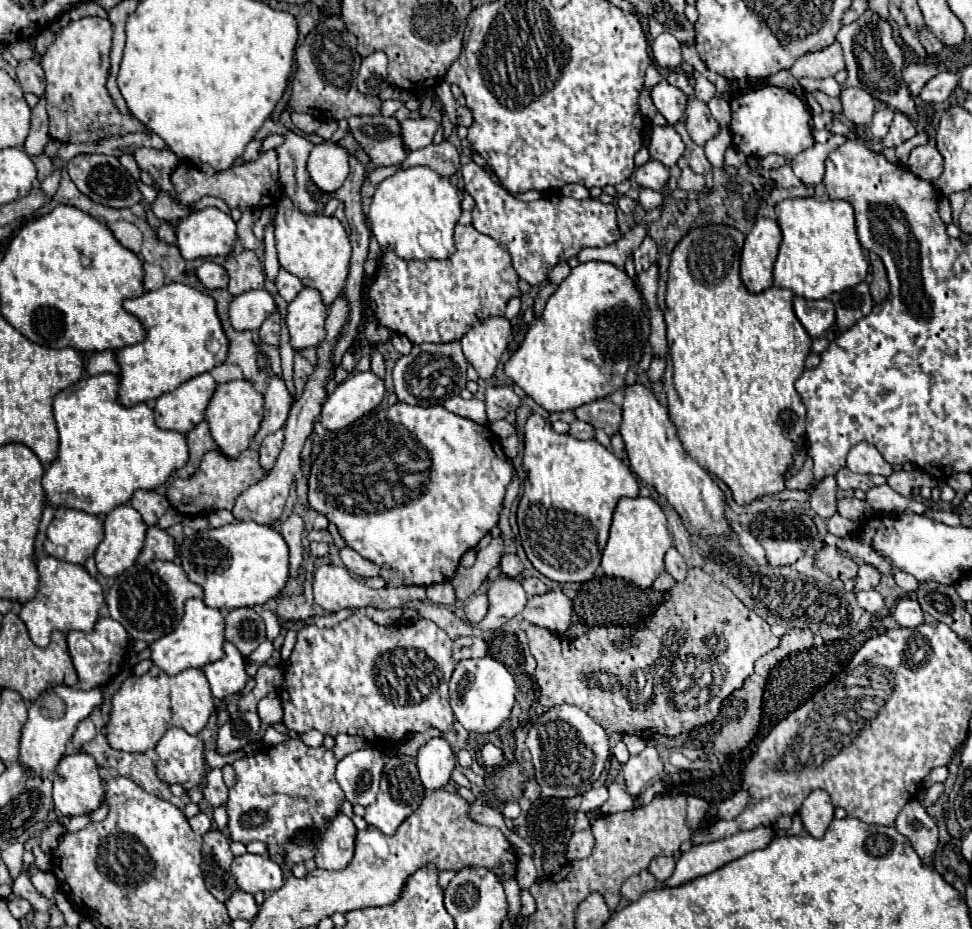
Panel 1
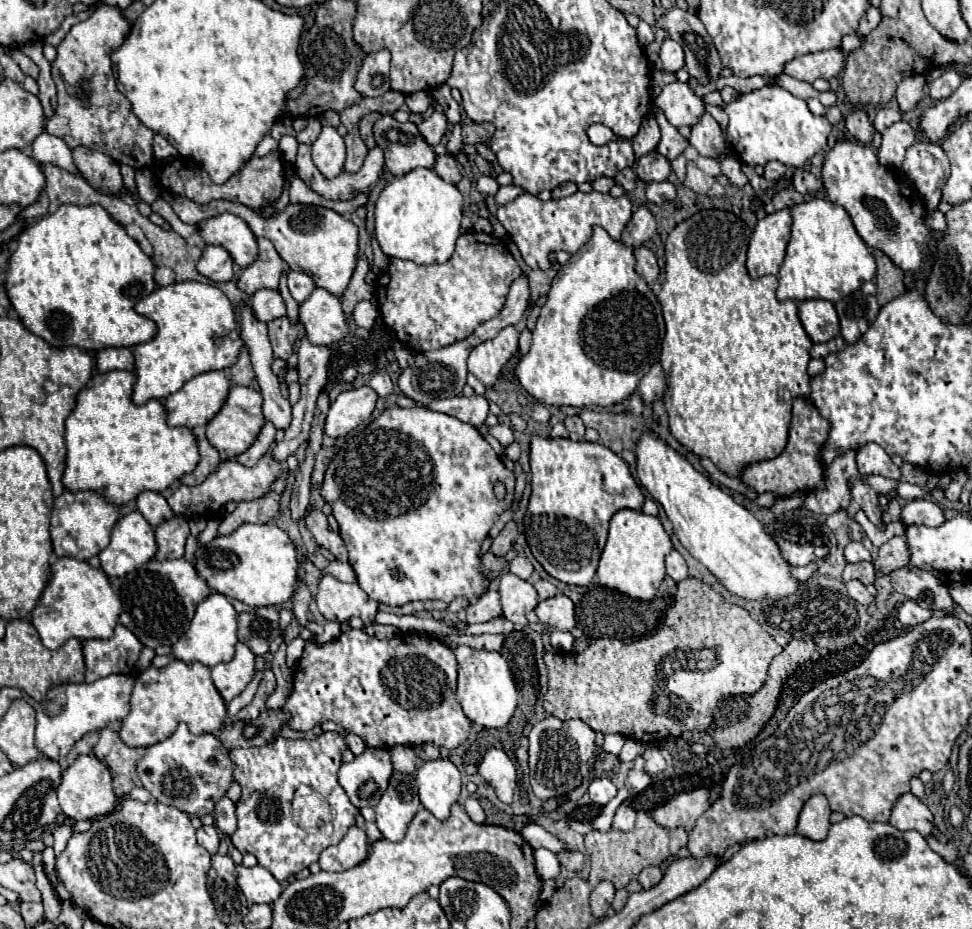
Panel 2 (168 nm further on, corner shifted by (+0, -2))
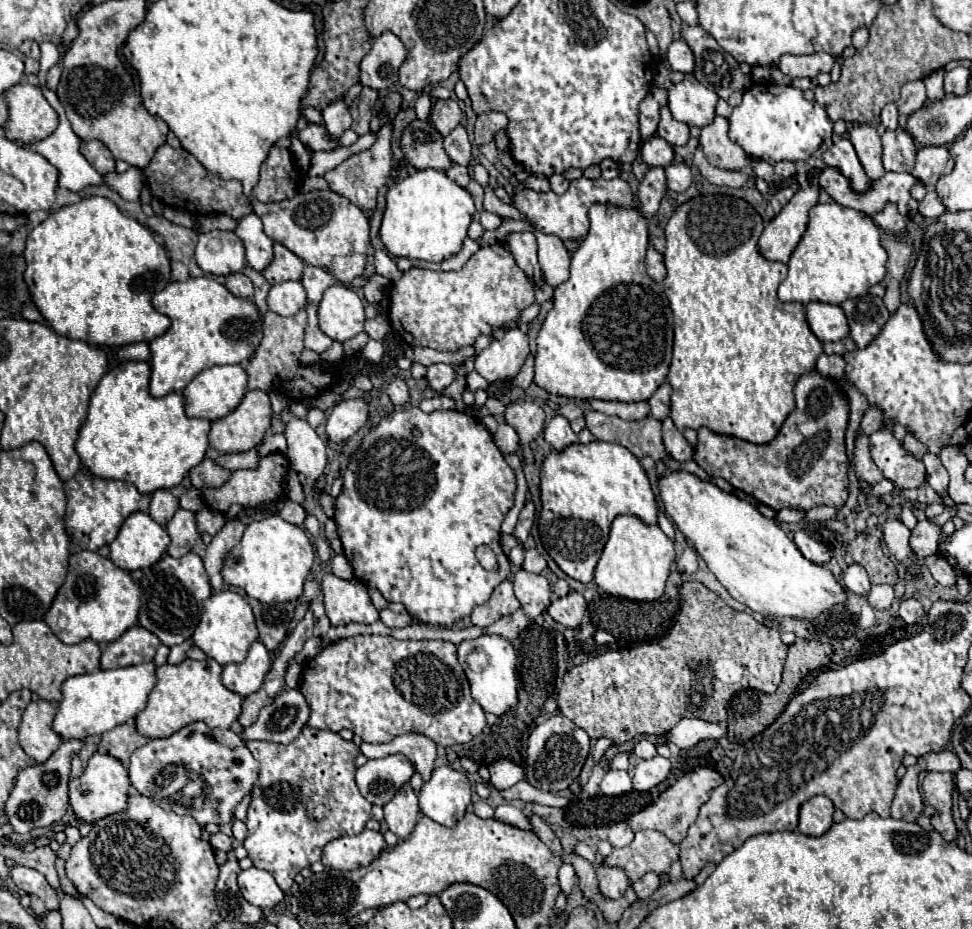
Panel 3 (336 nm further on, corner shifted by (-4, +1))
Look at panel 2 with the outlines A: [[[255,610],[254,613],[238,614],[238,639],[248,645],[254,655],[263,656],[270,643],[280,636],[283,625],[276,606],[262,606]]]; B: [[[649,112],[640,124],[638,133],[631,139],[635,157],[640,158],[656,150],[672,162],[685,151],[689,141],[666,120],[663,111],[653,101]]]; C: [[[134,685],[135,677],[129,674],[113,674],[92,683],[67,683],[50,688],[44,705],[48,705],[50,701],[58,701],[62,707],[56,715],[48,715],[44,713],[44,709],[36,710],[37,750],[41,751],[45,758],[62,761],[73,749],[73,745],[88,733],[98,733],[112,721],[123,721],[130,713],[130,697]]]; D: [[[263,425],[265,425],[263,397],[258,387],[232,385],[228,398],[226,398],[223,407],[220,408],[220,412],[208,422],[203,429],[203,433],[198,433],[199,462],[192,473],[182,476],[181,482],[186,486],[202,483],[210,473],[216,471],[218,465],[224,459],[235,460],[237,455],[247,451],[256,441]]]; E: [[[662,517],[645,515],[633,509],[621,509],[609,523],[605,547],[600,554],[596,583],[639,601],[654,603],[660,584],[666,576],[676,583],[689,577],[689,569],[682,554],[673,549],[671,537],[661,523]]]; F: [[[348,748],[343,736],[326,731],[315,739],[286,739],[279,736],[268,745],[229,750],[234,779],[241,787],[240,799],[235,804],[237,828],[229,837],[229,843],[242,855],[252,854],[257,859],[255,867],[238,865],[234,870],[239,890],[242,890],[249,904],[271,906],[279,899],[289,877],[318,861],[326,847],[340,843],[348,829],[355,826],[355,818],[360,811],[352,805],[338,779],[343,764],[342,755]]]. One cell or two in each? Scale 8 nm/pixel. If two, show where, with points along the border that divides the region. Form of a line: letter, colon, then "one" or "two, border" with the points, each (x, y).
A: one
B: two, border (650, 112), (657, 122), (660, 134), (655, 149)
C: one
D: two, border (203, 432), (207, 440), (224, 458)
E: two, border (672, 547), (664, 559), (664, 570), (667, 575)
F: two, border (257, 864), (263, 866), (283, 885)

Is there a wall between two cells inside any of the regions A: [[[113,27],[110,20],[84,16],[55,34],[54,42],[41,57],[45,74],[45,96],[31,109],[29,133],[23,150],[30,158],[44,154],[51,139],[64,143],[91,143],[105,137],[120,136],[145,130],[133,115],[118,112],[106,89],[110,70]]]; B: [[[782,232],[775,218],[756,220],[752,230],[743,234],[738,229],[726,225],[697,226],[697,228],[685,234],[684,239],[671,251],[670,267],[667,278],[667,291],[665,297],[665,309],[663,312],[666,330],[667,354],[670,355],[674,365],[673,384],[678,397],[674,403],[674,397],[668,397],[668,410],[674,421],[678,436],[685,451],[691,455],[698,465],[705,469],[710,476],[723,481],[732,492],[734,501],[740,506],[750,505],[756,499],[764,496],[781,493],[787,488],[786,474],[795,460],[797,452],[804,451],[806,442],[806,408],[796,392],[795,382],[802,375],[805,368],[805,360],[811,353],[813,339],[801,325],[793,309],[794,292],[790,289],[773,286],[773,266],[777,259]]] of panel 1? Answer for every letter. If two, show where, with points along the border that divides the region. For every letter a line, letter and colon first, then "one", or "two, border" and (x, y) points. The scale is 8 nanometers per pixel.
A: two, border (44, 97), (48, 119), (48, 133), (51, 138)
B: two, border (745, 234), (738, 268), (741, 282), (749, 292), (753, 293), (762, 292), (772, 286)

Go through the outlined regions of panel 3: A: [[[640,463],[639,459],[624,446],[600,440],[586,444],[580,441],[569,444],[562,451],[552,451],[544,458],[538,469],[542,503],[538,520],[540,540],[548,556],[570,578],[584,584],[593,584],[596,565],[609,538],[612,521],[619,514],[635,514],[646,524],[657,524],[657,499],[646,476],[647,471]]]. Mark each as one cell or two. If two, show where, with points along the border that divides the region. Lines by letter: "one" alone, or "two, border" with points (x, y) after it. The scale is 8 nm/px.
A: one

